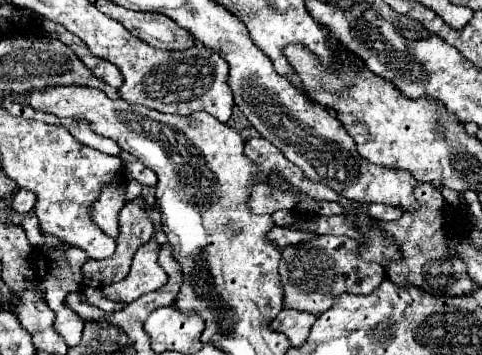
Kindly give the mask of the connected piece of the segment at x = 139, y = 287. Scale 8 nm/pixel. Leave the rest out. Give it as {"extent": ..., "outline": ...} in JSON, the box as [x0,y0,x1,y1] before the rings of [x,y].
{"extent":[103,240,167,304],"outline":[[[149,240],[147,244],[143,244],[137,250],[137,254],[133,256],[129,276],[125,280],[121,280],[121,282],[105,286],[103,294],[107,298],[111,296],[111,300],[117,300],[117,302],[123,300],[125,304],[131,304],[139,296],[163,288],[167,284],[167,274],[157,262],[159,248],[161,246],[155,240]]]}

